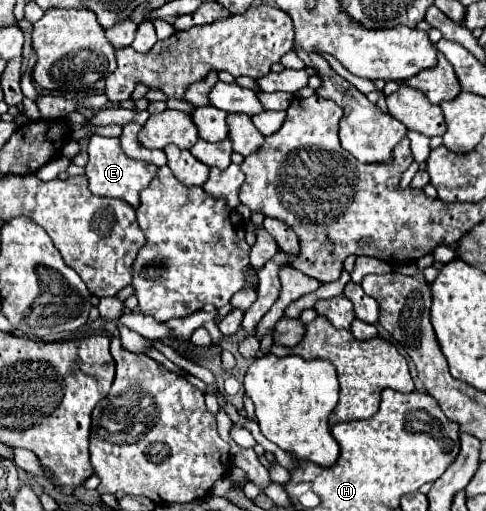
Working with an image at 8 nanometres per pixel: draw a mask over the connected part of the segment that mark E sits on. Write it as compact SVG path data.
M92 135L90 145L88 145L88 155L90 155L90 159L88 159L88 165L86 165L86 177L90 181L90 191L94 195L124 199L132 207L140 205L140 191L146 189L150 185L150 181L154 179L154 175L158 173L158 167L154 167L150 163L144 163L144 161L130 159L122 151L120 139Z

